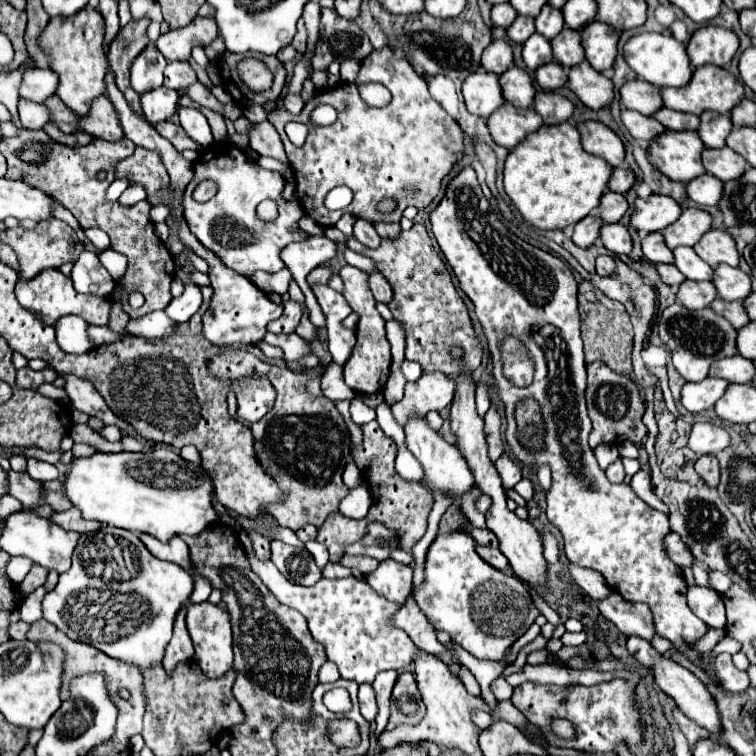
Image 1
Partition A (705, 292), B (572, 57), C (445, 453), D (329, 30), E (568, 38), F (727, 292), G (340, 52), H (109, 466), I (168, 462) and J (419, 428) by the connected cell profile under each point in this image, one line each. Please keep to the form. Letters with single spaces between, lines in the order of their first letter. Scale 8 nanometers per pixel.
A
B E
C J
D G
F
H I

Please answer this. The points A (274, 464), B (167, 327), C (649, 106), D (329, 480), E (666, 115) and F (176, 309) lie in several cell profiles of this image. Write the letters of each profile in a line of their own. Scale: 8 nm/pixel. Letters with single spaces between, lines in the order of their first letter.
A D
B
C
E
F

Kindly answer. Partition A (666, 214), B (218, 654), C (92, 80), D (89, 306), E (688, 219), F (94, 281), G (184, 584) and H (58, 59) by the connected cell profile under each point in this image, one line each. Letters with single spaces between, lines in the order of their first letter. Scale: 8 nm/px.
A
B
C H
D
E
F
G

